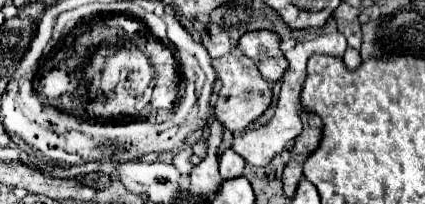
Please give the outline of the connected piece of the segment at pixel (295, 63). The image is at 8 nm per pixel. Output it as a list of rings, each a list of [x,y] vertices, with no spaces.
[[[333,31],[333,33],[325,33],[325,35],[319,35],[317,39],[313,41],[299,41],[293,49],[289,49],[285,53],[287,61],[289,61],[289,69],[287,73],[283,75],[283,85],[281,85],[281,91],[279,91],[279,101],[277,101],[277,107],[275,107],[275,115],[273,119],[267,123],[267,125],[261,125],[257,129],[253,129],[251,133],[239,133],[233,141],[233,149],[251,165],[255,167],[263,167],[267,165],[275,153],[279,155],[299,133],[301,133],[301,119],[299,119],[299,111],[303,109],[301,107],[301,101],[299,101],[299,95],[301,95],[301,87],[303,87],[303,81],[305,81],[305,65],[307,65],[307,59],[309,55],[313,53],[329,53],[329,55],[335,55],[335,57],[343,57],[347,49],[347,39],[345,35],[341,35],[339,31]]]

